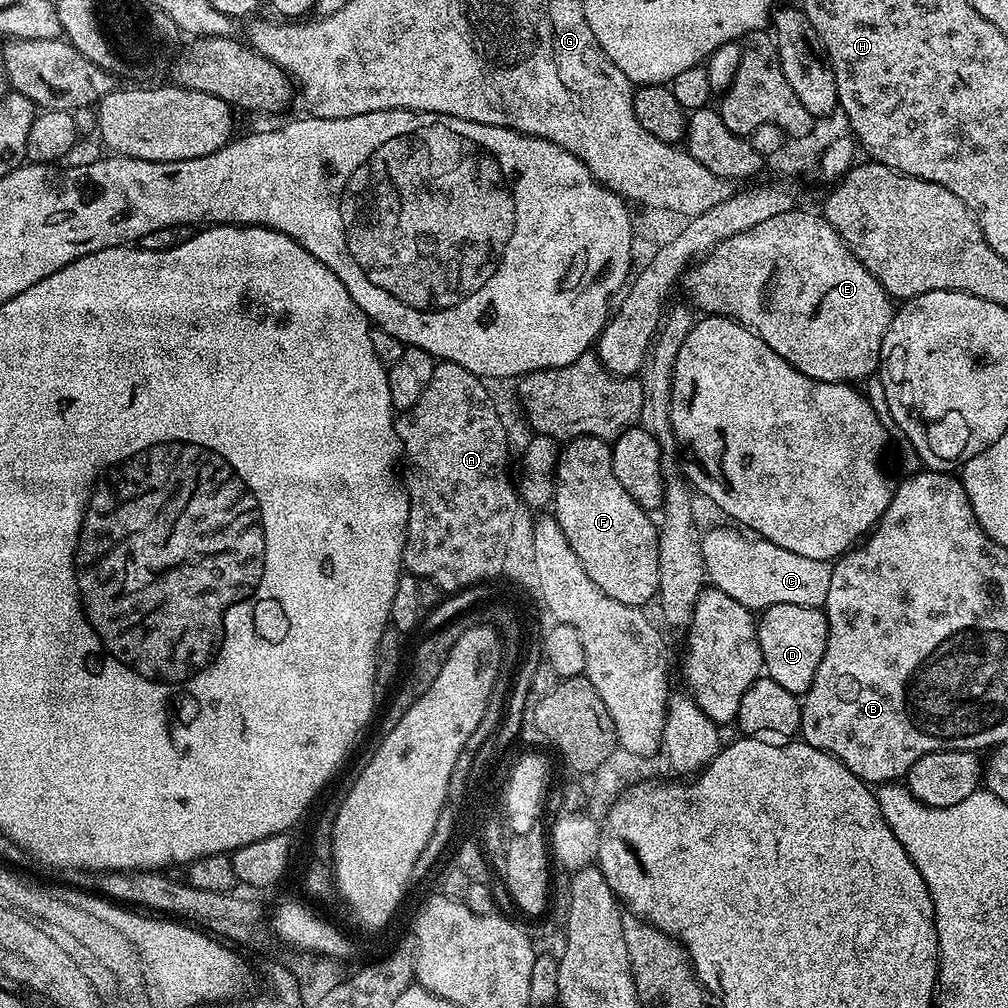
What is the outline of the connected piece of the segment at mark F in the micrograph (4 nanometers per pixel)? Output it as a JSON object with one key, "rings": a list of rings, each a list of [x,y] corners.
{"rings":[[[574,436],[559,449],[556,461],[554,515],[558,526],[562,526],[562,534],[566,534],[566,542],[570,542],[586,574],[590,574],[594,586],[598,586],[602,594],[614,598],[614,602],[640,608],[651,596],[653,599],[659,593],[658,524],[648,517],[651,515],[645,508],[638,506],[638,502],[634,502],[630,494],[626,494],[626,490],[622,490],[622,482],[614,478],[612,446],[609,441],[593,436]]]}

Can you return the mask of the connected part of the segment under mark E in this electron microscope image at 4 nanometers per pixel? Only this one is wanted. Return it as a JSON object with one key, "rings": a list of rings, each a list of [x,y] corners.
{"rings":[[[800,211],[783,212],[774,218],[766,218],[766,222],[758,222],[758,226],[754,226],[742,234],[734,234],[734,238],[726,238],[726,242],[714,246],[707,256],[697,260],[688,269],[682,280],[682,288],[688,291],[689,298],[687,297],[687,299],[697,309],[699,309],[698,307],[701,308],[701,313],[729,316],[731,320],[737,320],[742,327],[749,328],[754,335],[762,338],[762,342],[766,342],[766,346],[770,346],[770,350],[774,350],[774,354],[778,354],[783,360],[790,362],[802,374],[806,374],[815,380],[834,382],[835,384],[860,382],[856,380],[867,381],[880,366],[882,342],[886,338],[886,330],[890,326],[894,315],[893,301],[879,282],[871,276],[871,272],[866,270],[866,266],[848,249],[844,240],[827,223],[823,215],[816,213],[815,216],[812,212]]]}

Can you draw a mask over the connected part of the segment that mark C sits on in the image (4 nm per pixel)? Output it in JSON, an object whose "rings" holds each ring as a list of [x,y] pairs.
{"rings":[[[714,528],[701,535],[705,575],[713,587],[753,612],[772,605],[823,607],[833,573],[831,561],[802,558],[800,554],[775,546],[768,540],[742,534],[730,528]]]}

